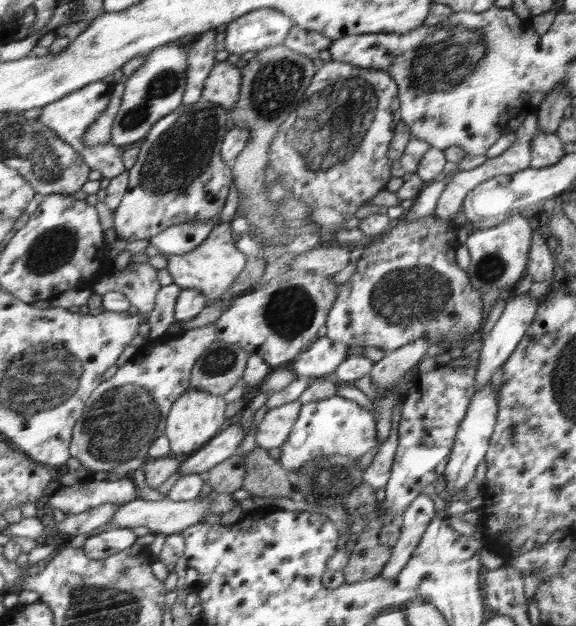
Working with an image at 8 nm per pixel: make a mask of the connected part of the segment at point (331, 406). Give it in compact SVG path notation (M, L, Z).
M331 396L302 404L301 415L281 448L282 455L277 460L283 469L295 473L303 471L314 459L347 455L359 461L361 456L381 445L378 437L377 421L369 411L365 411L357 401L341 396Z

